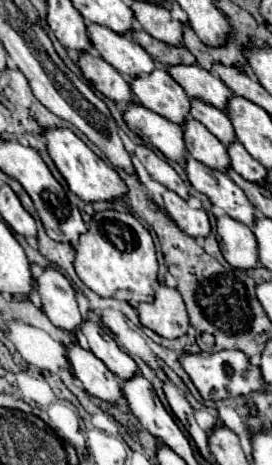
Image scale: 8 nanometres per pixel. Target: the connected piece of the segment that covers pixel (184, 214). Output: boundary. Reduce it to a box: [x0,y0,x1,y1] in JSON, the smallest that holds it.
[164,190,210,238]

